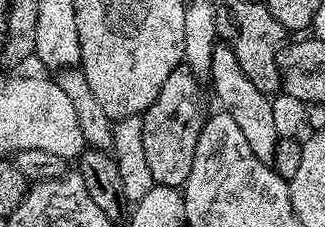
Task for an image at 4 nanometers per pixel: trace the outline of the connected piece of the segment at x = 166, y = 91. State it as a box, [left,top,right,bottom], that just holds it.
[141,66,205,189]

